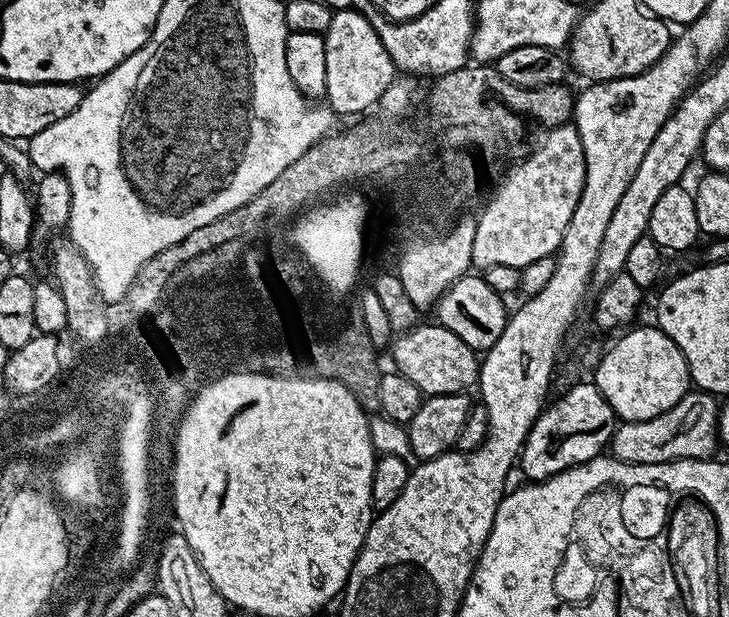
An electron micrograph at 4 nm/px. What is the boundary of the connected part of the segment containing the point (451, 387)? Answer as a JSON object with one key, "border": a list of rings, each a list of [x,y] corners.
{"border":[[[439,322],[432,324],[417,323],[409,332],[399,333],[391,341],[392,360],[395,371],[400,372],[414,386],[420,388],[421,393],[428,396],[441,396],[455,392],[467,393],[468,387],[477,383],[480,375],[480,360],[477,353],[458,334],[450,334]]]}

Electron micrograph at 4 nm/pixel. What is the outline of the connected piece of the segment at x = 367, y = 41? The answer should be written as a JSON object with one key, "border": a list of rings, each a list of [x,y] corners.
{"border":[[[354,8],[333,11],[332,21],[323,37],[326,46],[327,107],[333,113],[352,116],[355,112],[367,113],[371,104],[379,105],[383,101],[384,91],[392,87],[392,75],[397,75],[398,69],[392,65],[390,54],[386,54],[386,46],[382,46],[374,26],[363,12],[357,12]]]}

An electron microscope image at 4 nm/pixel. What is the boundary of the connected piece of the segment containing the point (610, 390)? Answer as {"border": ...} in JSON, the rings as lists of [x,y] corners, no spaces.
{"border":[[[659,326],[625,331],[609,352],[595,365],[594,383],[621,421],[658,418],[690,391],[688,363],[678,346]]]}

